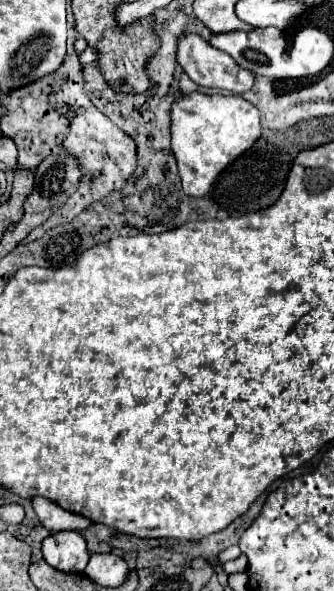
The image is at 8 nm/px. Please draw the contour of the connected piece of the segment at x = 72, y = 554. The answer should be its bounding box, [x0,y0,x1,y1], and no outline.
[42,531,90,573]

